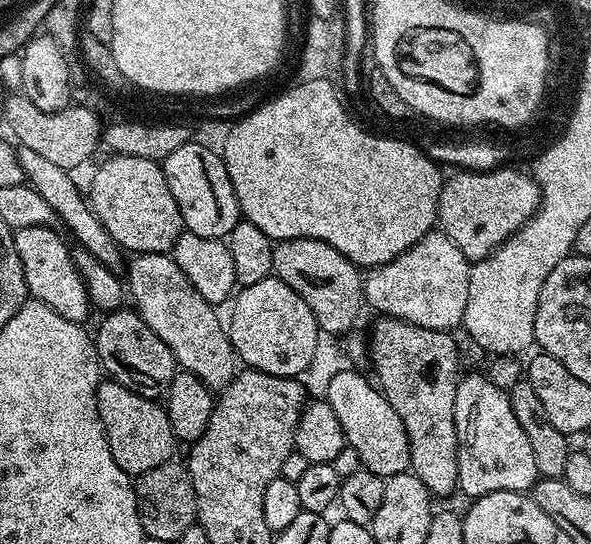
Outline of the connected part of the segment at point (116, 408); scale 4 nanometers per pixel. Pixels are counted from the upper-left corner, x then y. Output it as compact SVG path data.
M103 381L98 384L98 412L112 449L112 457L116 457L116 465L120 465L127 475L137 477L148 469L156 469L156 465L171 462L173 455L170 454L174 451L176 440L166 416L166 408L161 402L140 393L132 393L132 389L119 383Z

